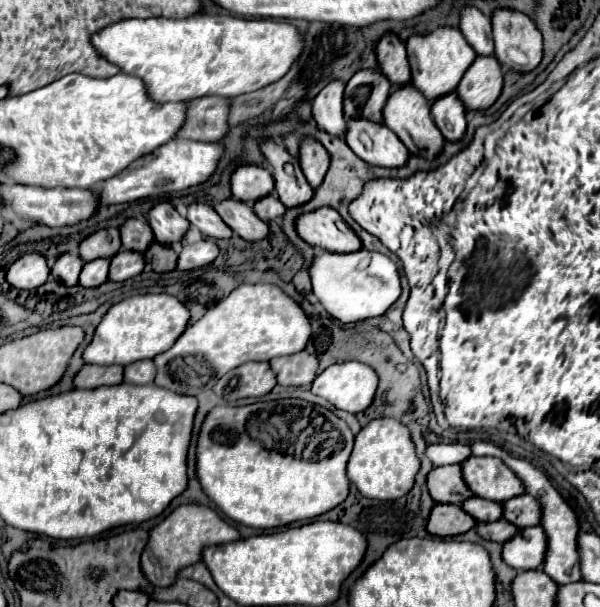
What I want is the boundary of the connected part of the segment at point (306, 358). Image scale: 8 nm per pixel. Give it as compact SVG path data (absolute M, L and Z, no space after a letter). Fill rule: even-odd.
M302 350L292 356L270 360L270 368L274 370L280 386L306 386L316 378L318 358Z

